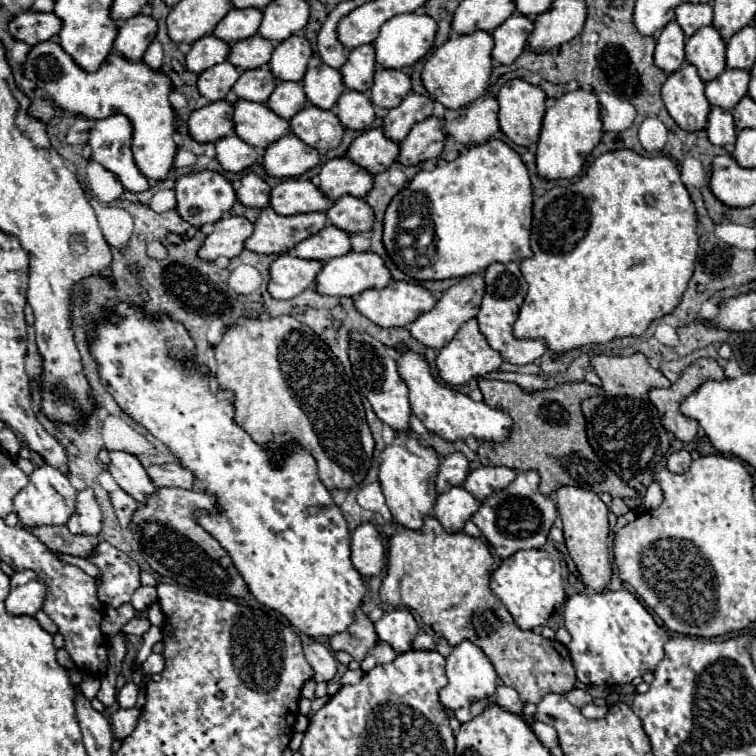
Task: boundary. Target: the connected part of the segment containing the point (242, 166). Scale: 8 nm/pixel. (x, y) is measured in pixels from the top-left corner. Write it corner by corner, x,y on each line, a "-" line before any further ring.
235,134
215,142
217,160
227,172
243,172
257,162
257,150
247,142
241,142

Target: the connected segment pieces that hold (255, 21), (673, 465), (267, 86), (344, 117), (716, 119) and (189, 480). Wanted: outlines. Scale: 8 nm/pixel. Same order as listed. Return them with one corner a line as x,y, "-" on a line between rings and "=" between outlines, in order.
229,10
229,14
217,24
213,34
229,44
237,40
245,40
257,34
257,26
261,24
261,10
=
687,450
673,452
673,454
669,456
669,460
667,460
667,468
669,468
671,472
677,472
677,474
687,472
689,464
691,464
691,454
689,454
=
269,66
253,68
253,70
243,70
239,80
235,82
233,90
241,100
251,100
251,102
267,102
271,92
275,90
275,78
=
345,90
337,102
337,118
345,128
367,130
375,122
373,102
357,90
=
719,106
711,108
707,134
709,134
709,140
717,146
733,144
735,138
737,138
737,128
735,128
735,122
733,122
733,114
729,110
721,110
=
161,464
161,466
149,466
147,468
149,478
157,488
161,486
177,486
177,488
193,488
193,474
179,464

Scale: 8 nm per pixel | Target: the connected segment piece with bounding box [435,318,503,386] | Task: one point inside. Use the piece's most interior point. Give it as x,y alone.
467,356

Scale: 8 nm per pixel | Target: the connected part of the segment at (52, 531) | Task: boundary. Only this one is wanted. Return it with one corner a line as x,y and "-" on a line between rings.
33,526
27,530
35,538
39,538
49,550
71,554
71,556
89,556
99,542
95,536
71,534
67,526

